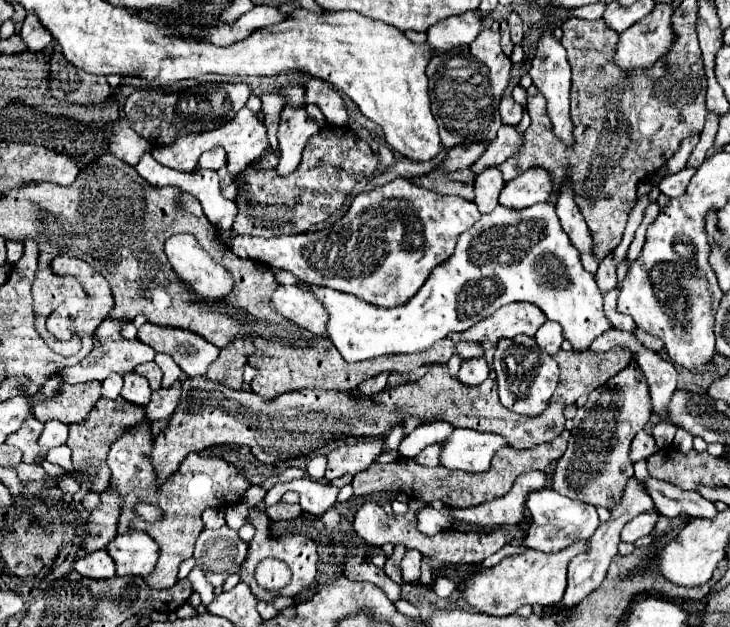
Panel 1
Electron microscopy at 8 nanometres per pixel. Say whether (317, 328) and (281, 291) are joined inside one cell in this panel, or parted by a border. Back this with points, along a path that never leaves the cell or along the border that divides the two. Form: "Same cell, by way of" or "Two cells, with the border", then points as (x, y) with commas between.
Same cell, by way of (300, 305)

